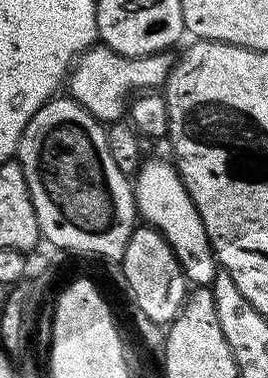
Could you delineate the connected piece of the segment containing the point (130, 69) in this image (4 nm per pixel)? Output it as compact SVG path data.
M96 43L80 53L69 70L69 95L85 111L104 123L120 120L128 112L129 102L144 91L159 91L166 86L173 57L170 52L150 53L144 57L126 57L109 46Z

